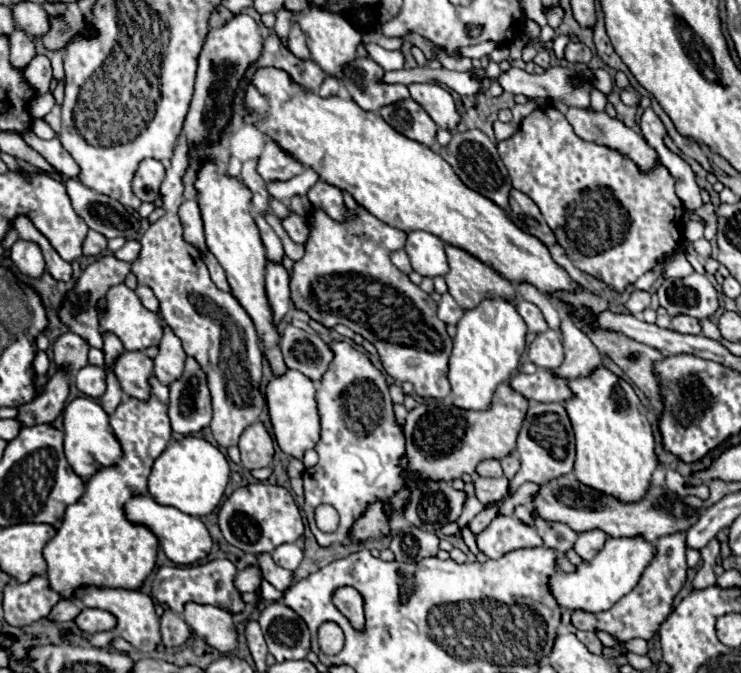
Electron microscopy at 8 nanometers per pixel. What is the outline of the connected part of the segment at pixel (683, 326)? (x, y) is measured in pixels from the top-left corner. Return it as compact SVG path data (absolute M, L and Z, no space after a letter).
M684 314L672 318L672 330L682 332L682 334L700 334L700 332L702 332L700 322L698 322L696 318L692 318L692 316L684 316Z

